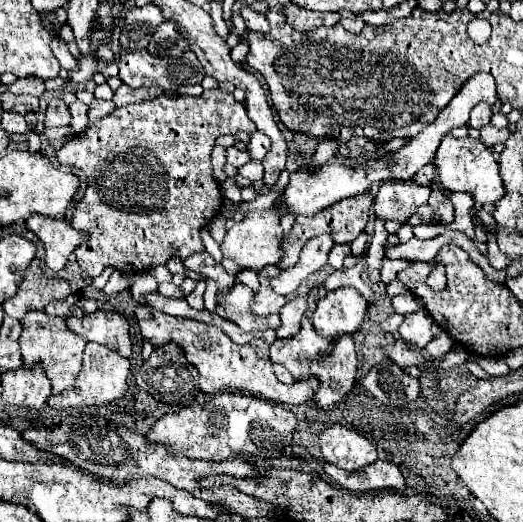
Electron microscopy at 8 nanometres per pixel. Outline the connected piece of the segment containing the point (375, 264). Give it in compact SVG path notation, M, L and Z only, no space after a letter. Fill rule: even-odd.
M384 220L374 222L374 236L370 242L369 250L366 254L368 276L371 281L377 283L380 280L381 260L385 257L384 240L388 232L384 228Z

